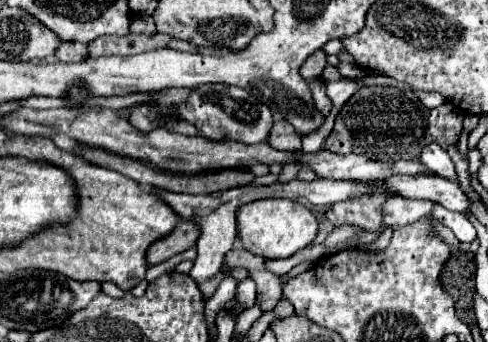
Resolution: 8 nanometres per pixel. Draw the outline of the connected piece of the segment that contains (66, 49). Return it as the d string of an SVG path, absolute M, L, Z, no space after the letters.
M62 43L56 51L56 57L60 61L70 61L70 59L84 59L86 57L86 45L82 43Z

